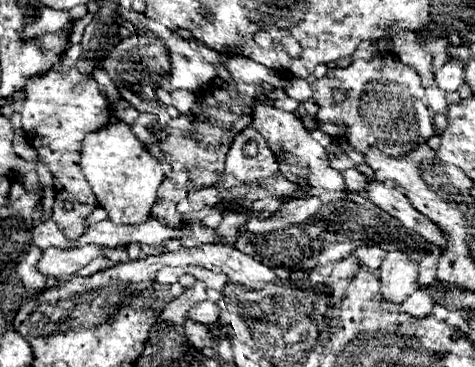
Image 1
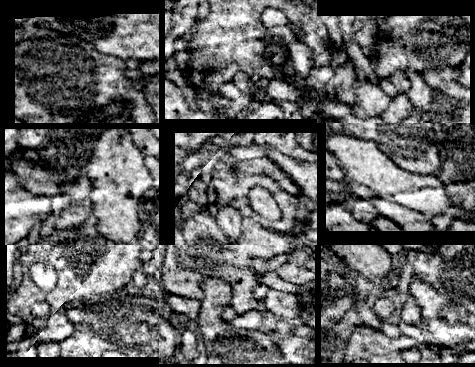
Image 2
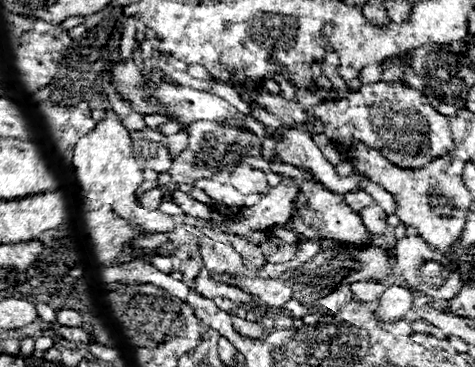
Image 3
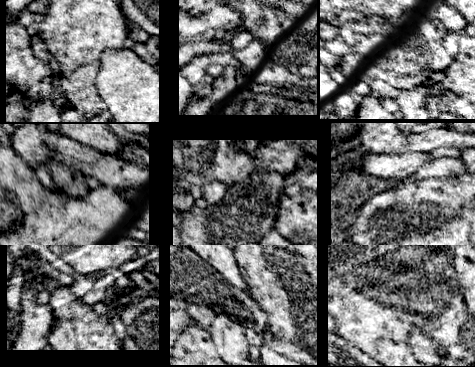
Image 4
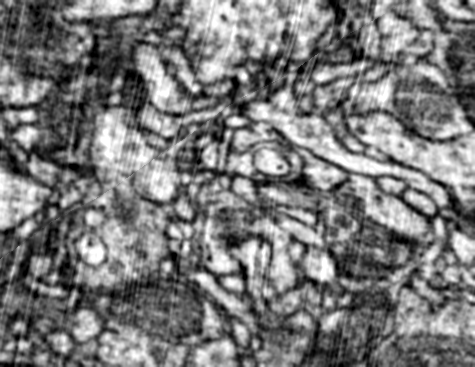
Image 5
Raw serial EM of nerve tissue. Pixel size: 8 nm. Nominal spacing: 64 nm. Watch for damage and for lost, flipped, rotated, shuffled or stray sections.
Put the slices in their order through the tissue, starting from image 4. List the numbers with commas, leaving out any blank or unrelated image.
4, 1, 3, 5, 2

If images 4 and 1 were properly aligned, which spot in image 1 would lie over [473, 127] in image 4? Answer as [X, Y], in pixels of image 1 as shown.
[125, 219]

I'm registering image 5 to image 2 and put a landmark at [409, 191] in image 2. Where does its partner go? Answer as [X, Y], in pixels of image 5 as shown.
[436, 158]

